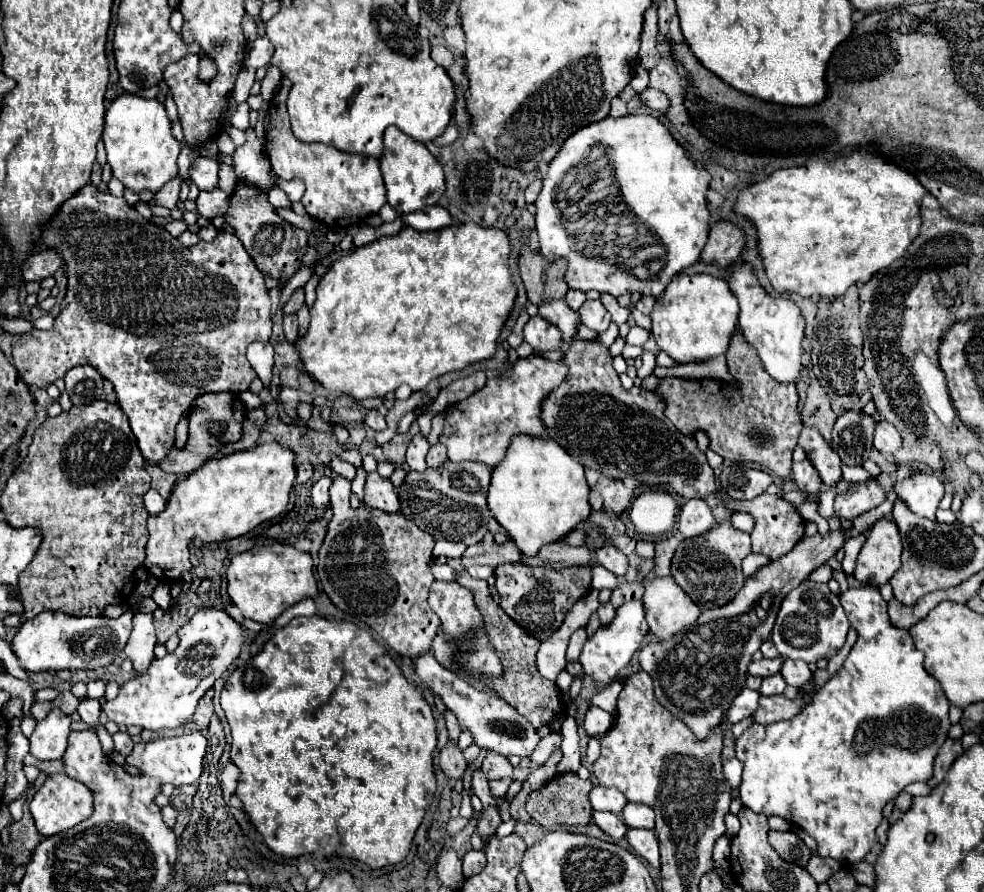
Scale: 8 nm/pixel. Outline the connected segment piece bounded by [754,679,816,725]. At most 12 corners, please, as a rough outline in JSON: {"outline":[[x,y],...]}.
{"outline":[[810,679],[796,695],[760,697],[756,723],[768,725],[792,719],[816,691]]}

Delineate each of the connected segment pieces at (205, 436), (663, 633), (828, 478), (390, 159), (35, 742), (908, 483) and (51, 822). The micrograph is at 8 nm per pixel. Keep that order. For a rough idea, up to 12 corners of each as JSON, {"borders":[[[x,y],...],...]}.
{"borders":[[[194,407],[188,441],[158,463],[166,473],[192,473],[242,439],[246,407],[212,415]],[[672,577],[644,587],[646,621],[660,641],[700,617]],[[804,427],[800,447],[826,487],[842,481],[840,457],[814,427]],[[398,127],[384,133],[386,197],[400,215],[436,205],[444,173]],[[54,707],[36,723],[30,755],[62,759],[72,719]],[[912,475],[894,489],[910,511],[936,521],[944,483]],[[48,775],[28,809],[42,837],[92,815],[92,793]]]}

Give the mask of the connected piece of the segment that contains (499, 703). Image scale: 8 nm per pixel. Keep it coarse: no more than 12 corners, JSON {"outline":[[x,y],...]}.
{"outline":[[420,655],[416,675],[474,743],[530,757],[542,739],[502,699]]}

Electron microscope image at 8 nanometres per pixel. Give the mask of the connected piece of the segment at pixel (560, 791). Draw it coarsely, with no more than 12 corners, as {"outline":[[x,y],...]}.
{"outline":[[564,773],[530,793],[544,829],[586,825],[592,781]]}

